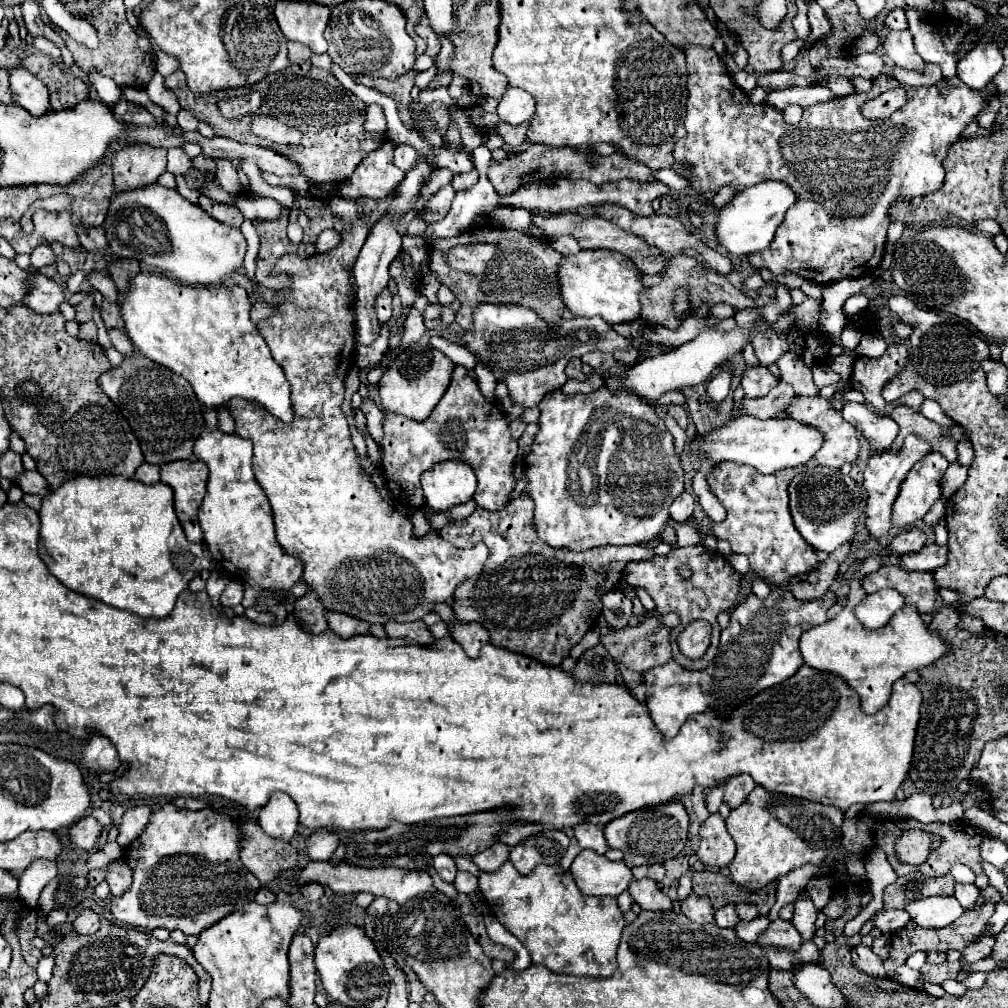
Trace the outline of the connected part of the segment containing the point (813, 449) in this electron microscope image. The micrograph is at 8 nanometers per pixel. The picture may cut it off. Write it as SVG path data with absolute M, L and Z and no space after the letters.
M740 416L730 420L726 426L710 432L698 448L702 458L712 458L714 462L738 462L750 464L762 474L772 474L782 468L796 468L806 464L824 444L824 434L820 428L796 422L792 418L772 418L772 420L756 420L754 416Z

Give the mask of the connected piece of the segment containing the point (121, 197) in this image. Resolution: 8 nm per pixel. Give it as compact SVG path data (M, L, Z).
M160 184L114 194L108 216L110 222L104 222L104 230L114 256L136 258L148 270L188 286L214 286L224 282L238 272L246 256L246 238L240 228L214 220L178 190Z

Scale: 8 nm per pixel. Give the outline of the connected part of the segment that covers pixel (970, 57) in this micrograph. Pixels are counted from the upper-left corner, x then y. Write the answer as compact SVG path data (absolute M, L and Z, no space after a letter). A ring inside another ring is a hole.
M980 42L958 60L958 78L972 90L984 90L1002 68L1002 50L990 42Z

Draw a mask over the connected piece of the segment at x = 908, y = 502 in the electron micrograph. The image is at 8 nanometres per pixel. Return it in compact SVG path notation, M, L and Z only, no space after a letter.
M930 452L912 466L894 502L892 524L896 528L916 524L942 498L942 478L946 468L948 460L940 452Z

